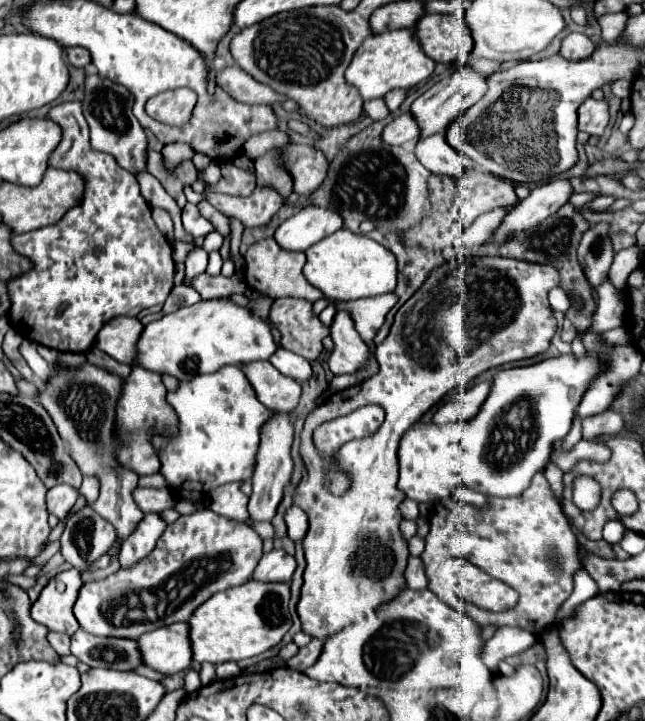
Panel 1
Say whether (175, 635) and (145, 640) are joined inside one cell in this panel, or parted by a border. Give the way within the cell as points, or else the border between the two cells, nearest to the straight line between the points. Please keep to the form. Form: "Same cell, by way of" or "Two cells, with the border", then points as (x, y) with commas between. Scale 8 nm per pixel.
Same cell, by way of (166, 646)

